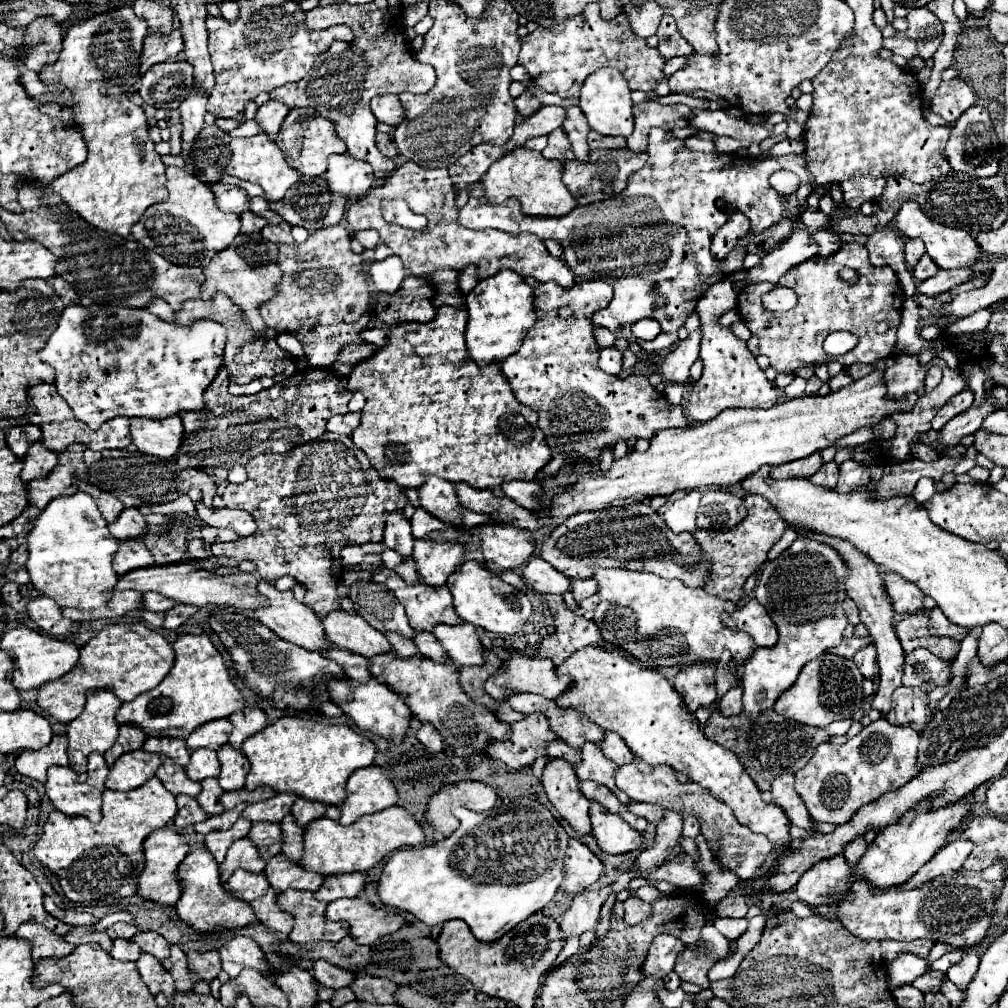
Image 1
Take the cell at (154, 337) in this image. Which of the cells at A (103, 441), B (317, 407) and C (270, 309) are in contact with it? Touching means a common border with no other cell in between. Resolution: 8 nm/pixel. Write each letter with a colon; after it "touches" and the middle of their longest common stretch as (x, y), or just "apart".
A: touches (110, 419)
B: touches (202, 395)
C: apart

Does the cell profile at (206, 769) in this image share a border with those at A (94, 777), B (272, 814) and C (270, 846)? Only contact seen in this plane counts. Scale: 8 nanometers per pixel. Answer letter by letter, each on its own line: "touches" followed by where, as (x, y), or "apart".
A: apart
B: apart
C: apart

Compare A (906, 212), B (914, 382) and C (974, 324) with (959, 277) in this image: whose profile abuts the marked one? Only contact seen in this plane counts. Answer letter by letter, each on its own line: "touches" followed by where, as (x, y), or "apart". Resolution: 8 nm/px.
A: touches (954, 268)
B: apart
C: apart

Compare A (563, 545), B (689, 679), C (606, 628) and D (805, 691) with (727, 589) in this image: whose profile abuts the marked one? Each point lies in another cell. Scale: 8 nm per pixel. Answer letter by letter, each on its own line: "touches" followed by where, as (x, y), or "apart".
A: touches (703, 556)
B: apart
C: touches (719, 597)
D: apart

